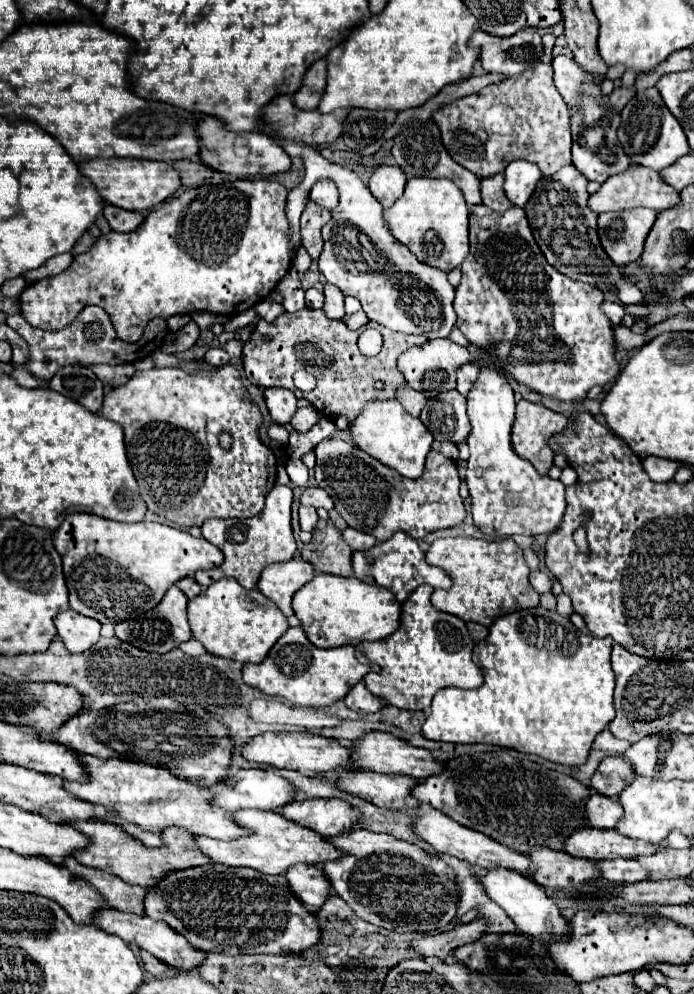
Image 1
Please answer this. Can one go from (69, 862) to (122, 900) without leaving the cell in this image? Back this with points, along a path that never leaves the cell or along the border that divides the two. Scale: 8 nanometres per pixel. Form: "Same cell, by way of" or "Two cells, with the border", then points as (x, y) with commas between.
Same cell, by way of (99, 883)

